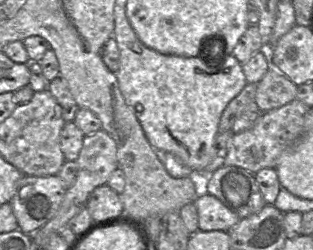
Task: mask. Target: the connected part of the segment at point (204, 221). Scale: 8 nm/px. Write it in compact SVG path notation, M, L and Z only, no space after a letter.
M199 181L199 196L193 202L197 208L200 231L225 231L236 225L240 218L216 197L202 189Z

